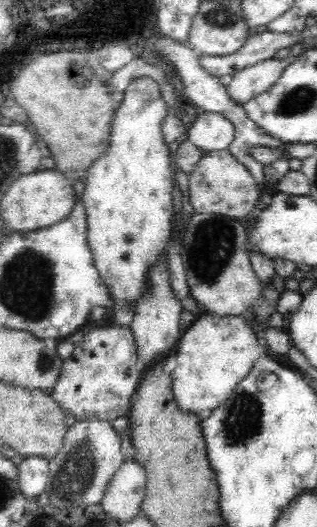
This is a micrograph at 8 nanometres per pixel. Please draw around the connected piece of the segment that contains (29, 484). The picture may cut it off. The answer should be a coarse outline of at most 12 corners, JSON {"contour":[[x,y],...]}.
{"contour":[[29,456],[18,464],[20,493],[27,501],[46,489],[48,462]]}

